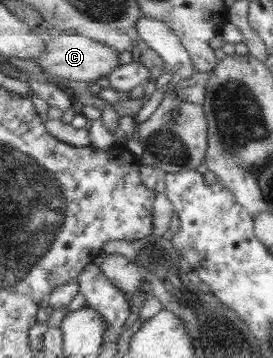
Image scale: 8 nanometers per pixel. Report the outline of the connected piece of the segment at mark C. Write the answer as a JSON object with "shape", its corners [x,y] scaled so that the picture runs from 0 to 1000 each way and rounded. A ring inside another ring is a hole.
{"shape":[[[220,92],[172,95],[176,142],[136,170],[168,204],[282,229],[344,232],[370,215],[392,218],[443,184],[443,145],[363,112],[304,98]]]}

